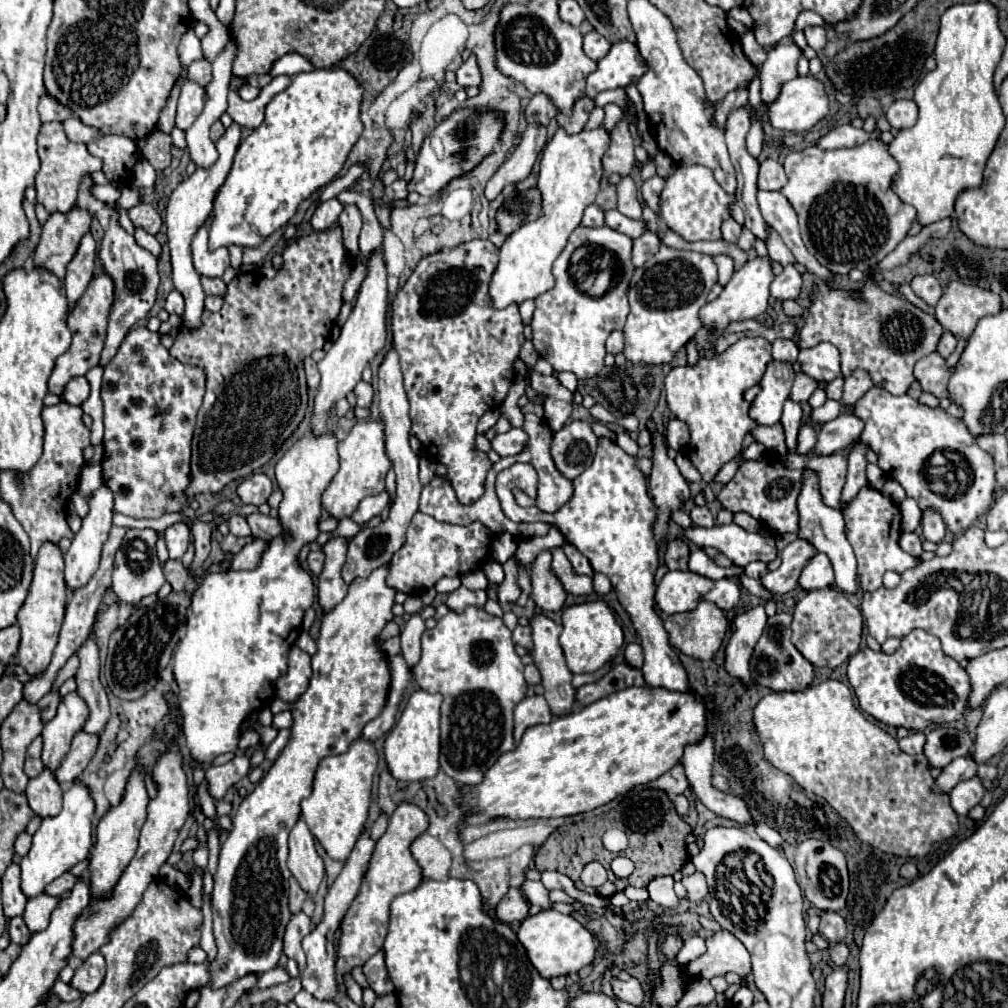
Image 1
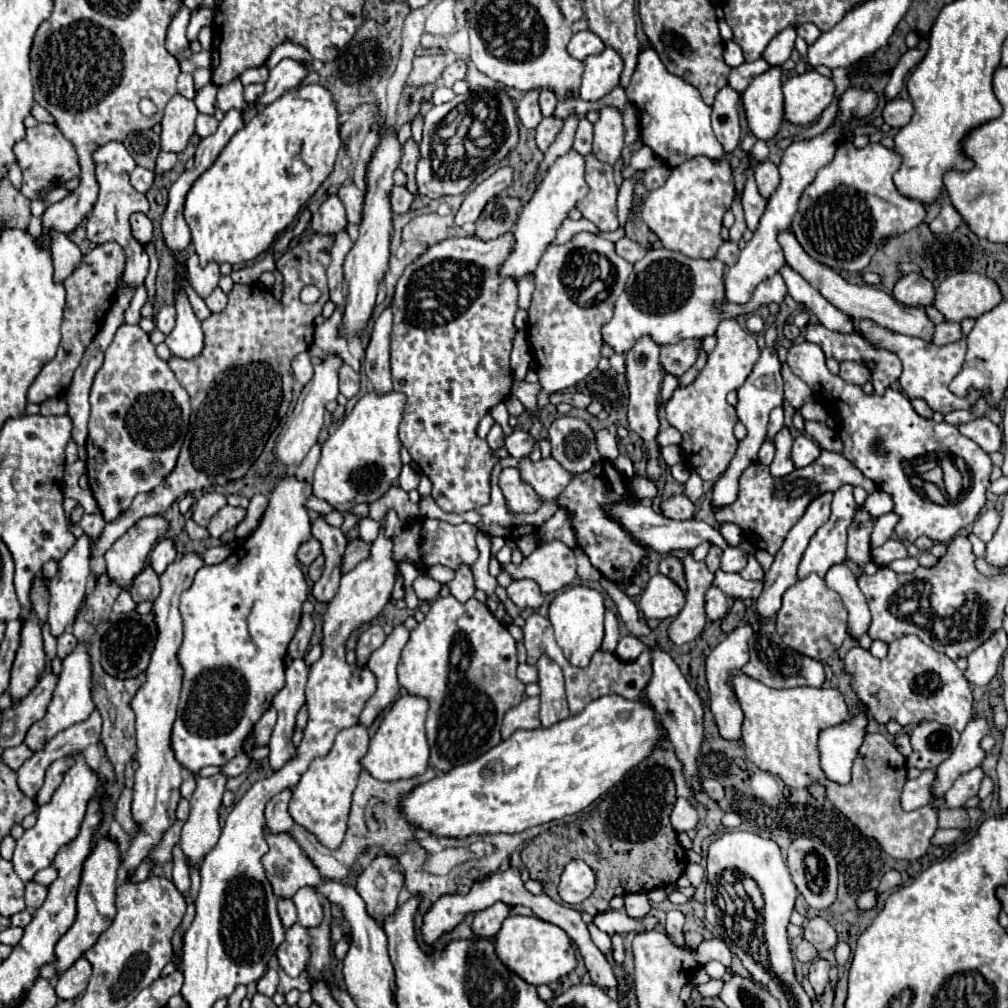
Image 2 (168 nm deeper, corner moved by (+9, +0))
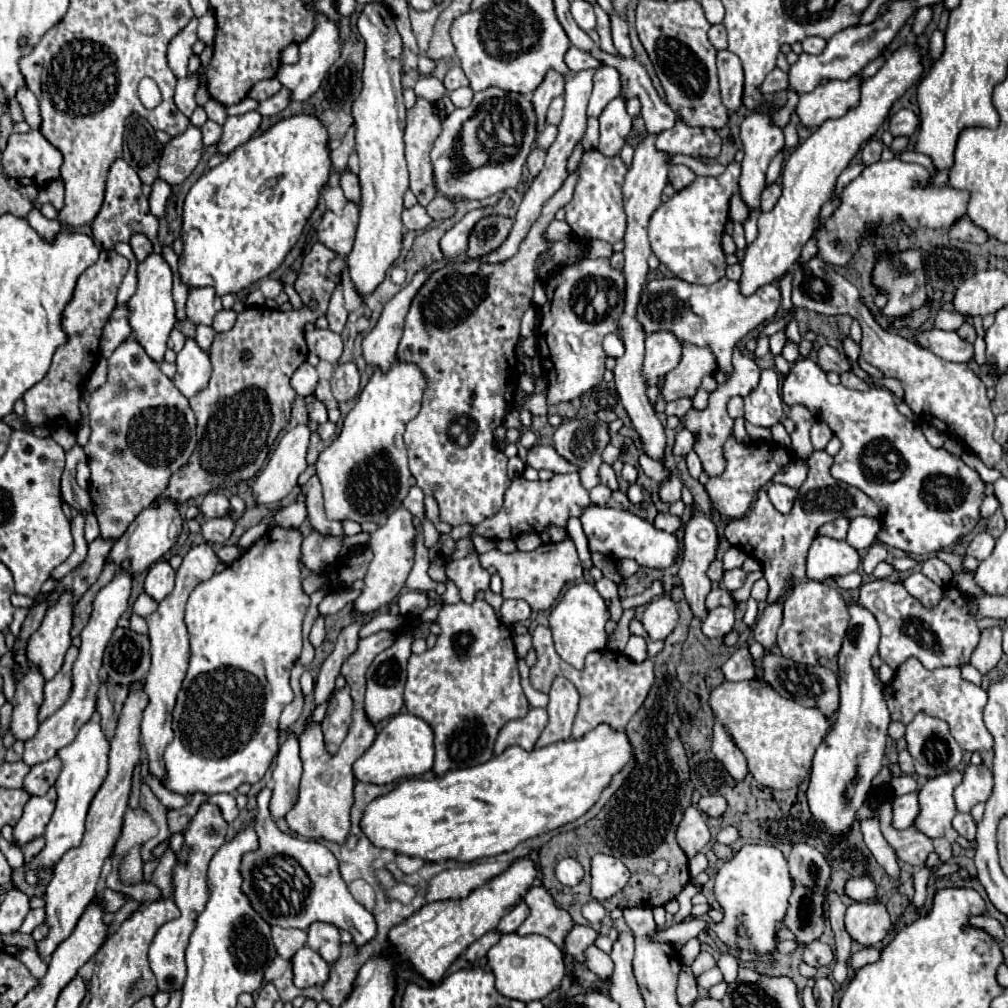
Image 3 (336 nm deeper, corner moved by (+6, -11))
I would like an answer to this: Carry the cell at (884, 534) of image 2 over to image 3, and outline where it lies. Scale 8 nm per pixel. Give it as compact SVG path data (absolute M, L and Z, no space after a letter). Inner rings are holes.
M875 543L873 547L869 547L867 557L863 559L863 573L871 575L873 569L875 569L875 565L881 563L881 561L885 561L885 559L887 559L887 551L885 551L885 547L883 547L881 543Z

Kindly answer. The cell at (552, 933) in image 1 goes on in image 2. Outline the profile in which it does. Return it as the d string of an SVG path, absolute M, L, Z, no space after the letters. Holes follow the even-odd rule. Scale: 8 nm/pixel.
M508 916L496 934L496 952L510 970L534 986L558 982L578 964L568 934L564 934L560 926L552 926L536 916Z

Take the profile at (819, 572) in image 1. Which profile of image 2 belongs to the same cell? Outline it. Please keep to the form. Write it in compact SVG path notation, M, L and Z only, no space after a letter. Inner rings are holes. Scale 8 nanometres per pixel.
M840 486L840 490L834 492L832 514L828 522L812 536L800 560L798 578L806 578L812 572L824 578L830 566L846 560L846 530L852 522L854 510L858 508L852 490L852 486Z

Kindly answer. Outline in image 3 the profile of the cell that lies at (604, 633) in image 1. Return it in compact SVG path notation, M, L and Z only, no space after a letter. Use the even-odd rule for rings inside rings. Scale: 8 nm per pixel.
M583 581L583 583L575 583L573 587L569 587L567 593L561 597L561 601L553 607L549 615L555 649L561 655L561 659L577 669L583 669L587 653L605 649L605 643L607 643L605 621L607 619L609 619L609 613L605 611L605 601L593 585Z

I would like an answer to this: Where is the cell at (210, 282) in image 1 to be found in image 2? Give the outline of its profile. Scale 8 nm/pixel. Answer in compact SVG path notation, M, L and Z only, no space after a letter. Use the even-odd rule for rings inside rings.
M216 288L208 298L204 298L204 302L206 302L206 306L208 306L212 312L222 312L222 310L226 308L228 298L226 298L226 294L224 294L220 288Z

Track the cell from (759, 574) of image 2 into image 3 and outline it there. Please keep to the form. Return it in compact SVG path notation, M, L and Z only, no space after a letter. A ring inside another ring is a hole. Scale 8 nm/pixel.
M761 577L759 581L755 581L755 585L753 585L753 589L751 589L751 597L753 597L757 603L761 603L761 601L767 599L767 591L769 591L769 585L767 585L765 577Z

